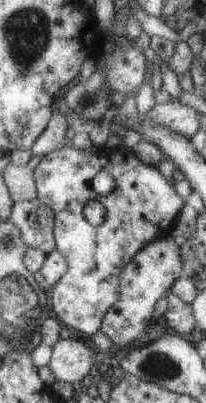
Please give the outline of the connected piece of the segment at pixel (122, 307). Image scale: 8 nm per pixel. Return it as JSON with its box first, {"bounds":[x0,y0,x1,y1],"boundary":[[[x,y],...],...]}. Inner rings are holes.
{"bounds":[99,235,182,348],"boundary":[[[166,235],[164,239],[148,242],[121,271],[119,298],[102,316],[99,331],[110,339],[112,345],[122,348],[138,339],[153,318],[156,302],[166,296],[172,284],[182,276],[182,260],[178,240]]]}

